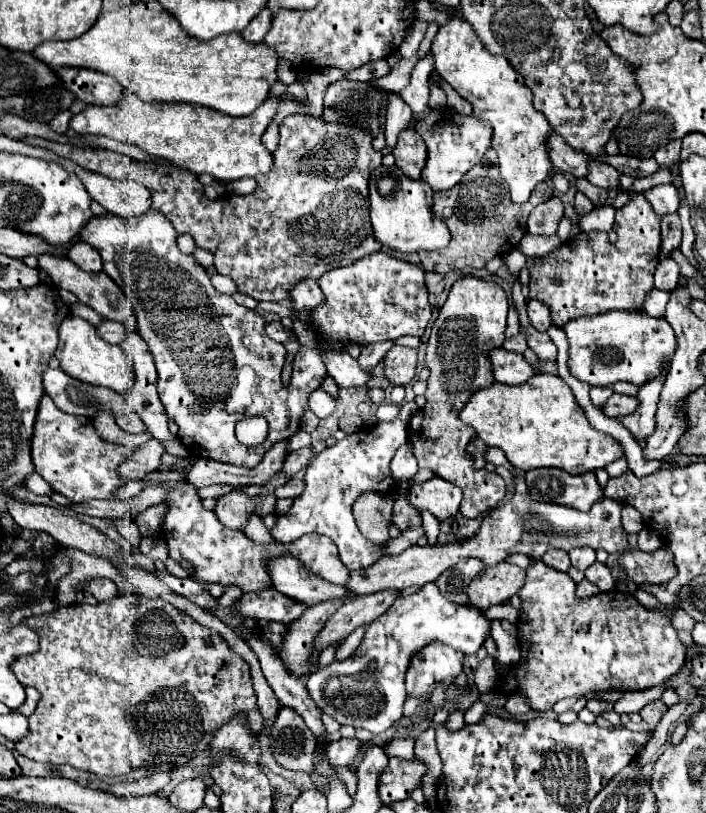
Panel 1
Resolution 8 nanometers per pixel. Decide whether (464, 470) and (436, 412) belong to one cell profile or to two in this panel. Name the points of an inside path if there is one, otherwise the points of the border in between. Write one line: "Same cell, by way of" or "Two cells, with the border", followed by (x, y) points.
Same cell, by way of (448, 441)

